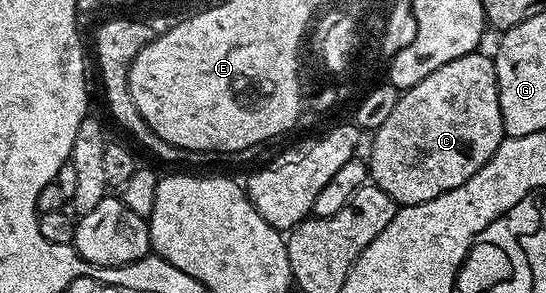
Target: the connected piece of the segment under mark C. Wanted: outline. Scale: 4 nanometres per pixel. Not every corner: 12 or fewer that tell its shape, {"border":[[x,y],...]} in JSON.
{"border":[[477,50],[407,89],[375,129],[397,205],[462,186],[505,140]]}

